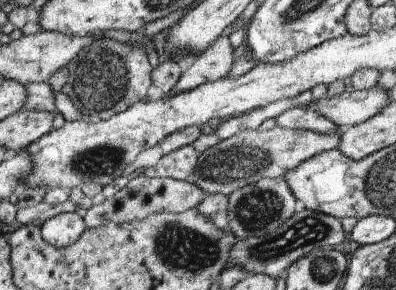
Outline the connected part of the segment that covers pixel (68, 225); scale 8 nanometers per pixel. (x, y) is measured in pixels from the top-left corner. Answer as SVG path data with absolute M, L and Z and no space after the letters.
M76 212L60 213L39 224L43 239L58 248L74 244L87 229L82 215Z

